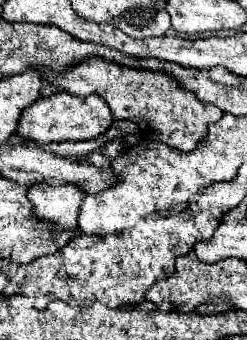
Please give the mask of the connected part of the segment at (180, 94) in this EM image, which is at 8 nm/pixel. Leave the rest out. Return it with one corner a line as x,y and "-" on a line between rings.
89,57
83,63
71,67
63,75
53,75
49,69
37,69
43,79
63,87
67,93
87,97
91,93
103,97
113,113
113,119
129,119
137,123
149,139
157,139
169,147
191,151
207,135
207,125
223,117
215,105
201,103
193,93
179,89
177,81
163,73
151,73
109,63
99,57

